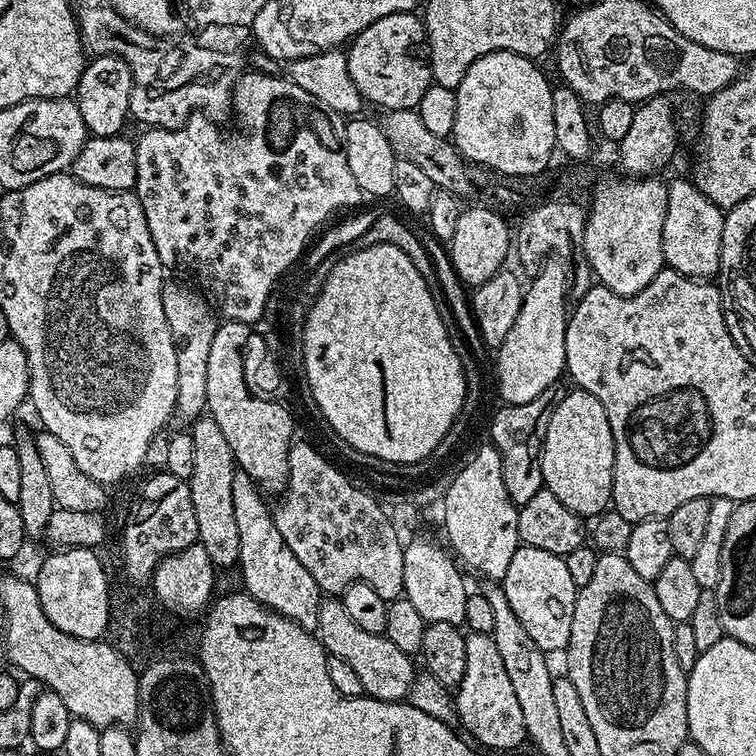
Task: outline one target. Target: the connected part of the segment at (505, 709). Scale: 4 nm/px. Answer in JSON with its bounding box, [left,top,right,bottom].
[454,632,526,748]

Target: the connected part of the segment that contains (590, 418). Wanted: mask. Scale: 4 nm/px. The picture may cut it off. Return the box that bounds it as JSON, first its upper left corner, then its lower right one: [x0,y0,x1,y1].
[540,390,614,518]

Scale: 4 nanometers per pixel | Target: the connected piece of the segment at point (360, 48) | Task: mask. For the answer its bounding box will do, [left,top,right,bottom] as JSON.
[346,12,433,110]

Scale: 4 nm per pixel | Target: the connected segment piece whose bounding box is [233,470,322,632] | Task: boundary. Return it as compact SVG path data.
M244 472L234 474L234 518L237 519L239 544L239 571L242 570L243 589L260 604L273 612L290 617L308 631L315 631L318 622L318 606L322 593L306 566L295 557L290 546L278 531L275 515L264 502L263 493Z

